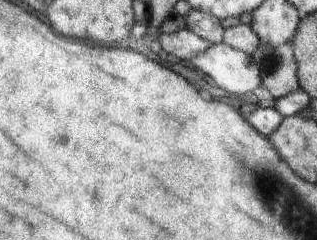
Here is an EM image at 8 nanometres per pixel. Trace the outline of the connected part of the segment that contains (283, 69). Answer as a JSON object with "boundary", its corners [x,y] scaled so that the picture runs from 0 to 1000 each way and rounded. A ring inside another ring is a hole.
{"boundary":[[[817,179],[792,238],[817,275],[823,346],[868,417],[943,375],[940,271],[921,179],[855,196],[855,179]]]}

